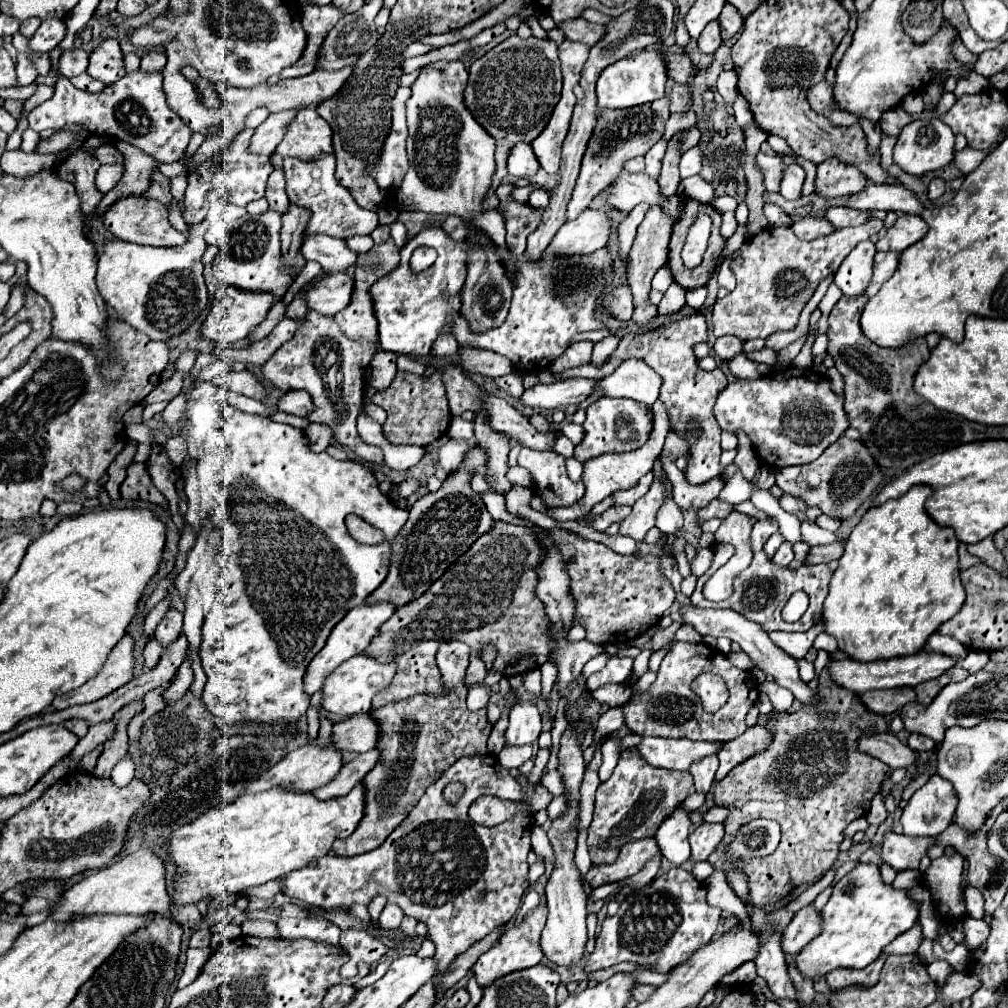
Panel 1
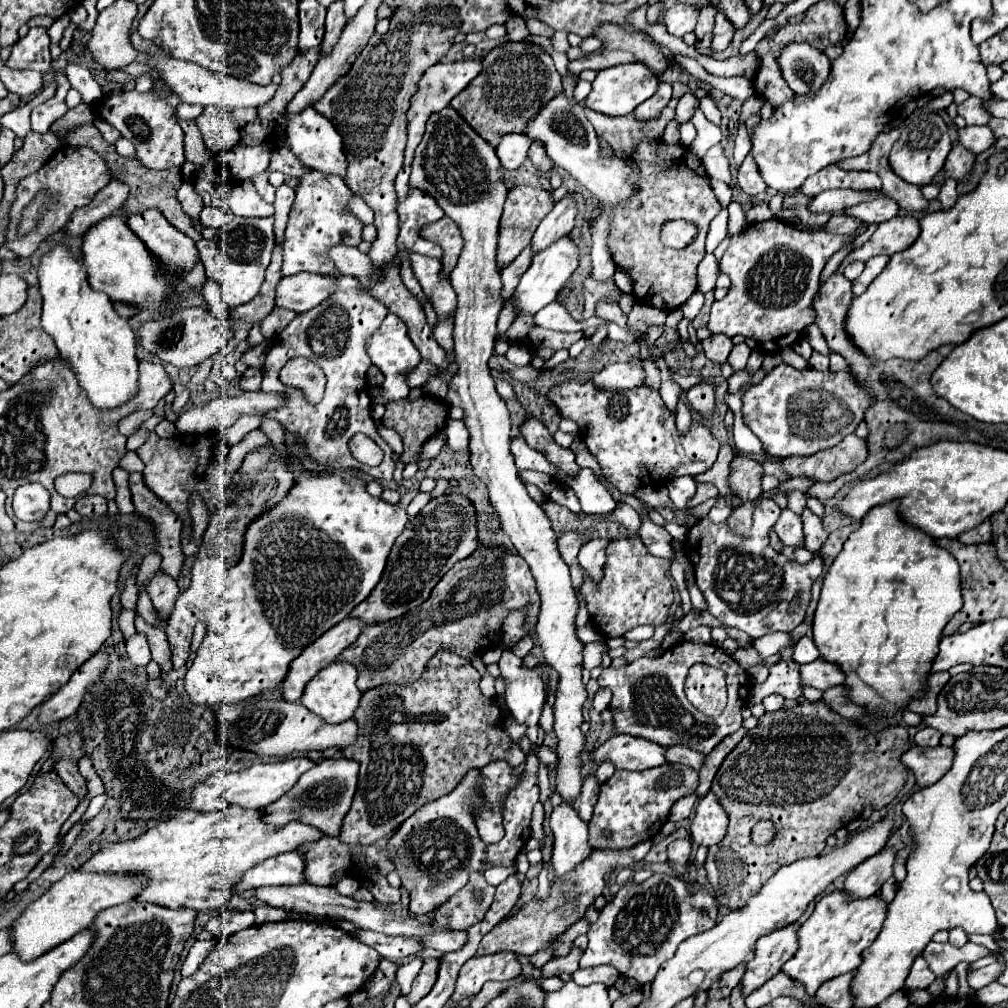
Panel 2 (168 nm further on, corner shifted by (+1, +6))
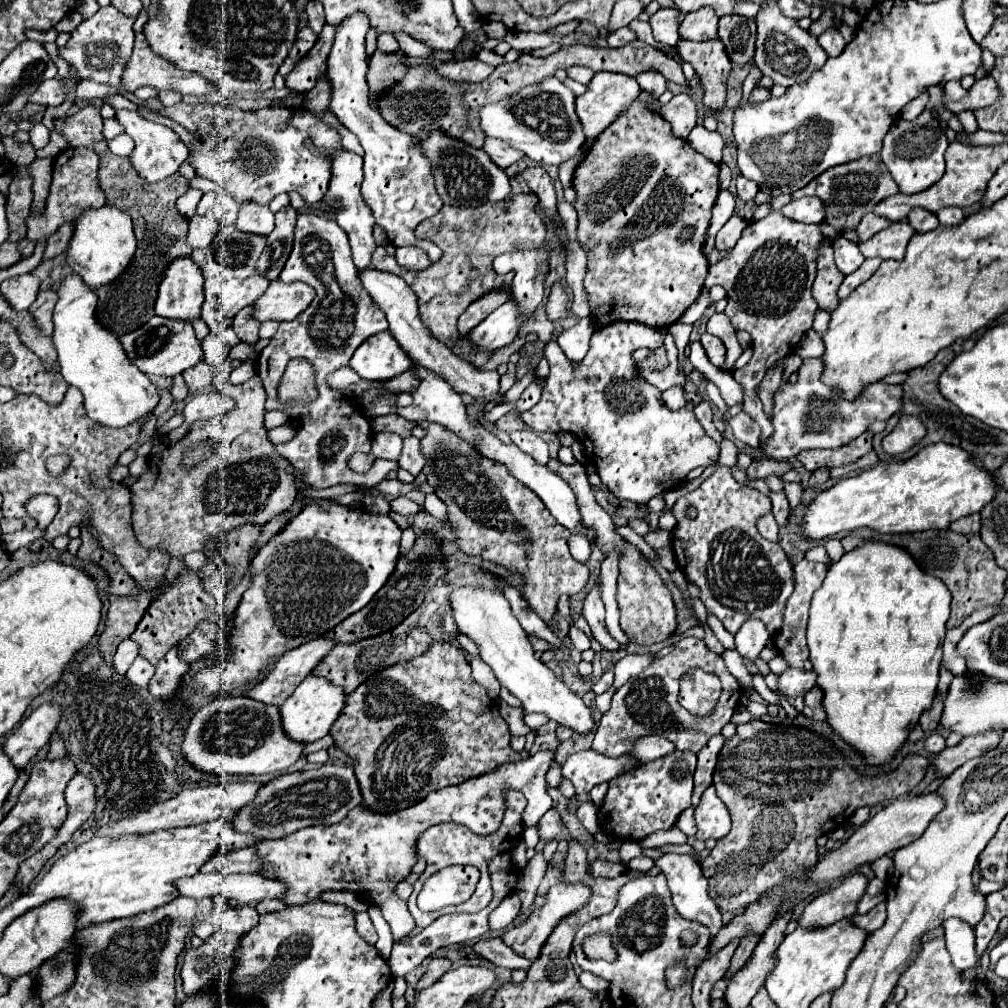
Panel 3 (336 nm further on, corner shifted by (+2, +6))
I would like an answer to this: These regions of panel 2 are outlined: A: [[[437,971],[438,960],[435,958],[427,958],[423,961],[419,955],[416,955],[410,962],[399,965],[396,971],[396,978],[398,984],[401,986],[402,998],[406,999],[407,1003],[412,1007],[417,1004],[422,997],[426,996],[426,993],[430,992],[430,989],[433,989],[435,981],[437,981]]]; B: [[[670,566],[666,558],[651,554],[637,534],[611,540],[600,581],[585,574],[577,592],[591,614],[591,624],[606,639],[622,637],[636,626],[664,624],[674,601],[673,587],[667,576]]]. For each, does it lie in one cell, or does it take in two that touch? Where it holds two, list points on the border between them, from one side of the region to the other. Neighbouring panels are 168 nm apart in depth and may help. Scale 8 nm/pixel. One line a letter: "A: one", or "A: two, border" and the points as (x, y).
A: two, border (423, 961), (413, 979), (404, 997)
B: one

